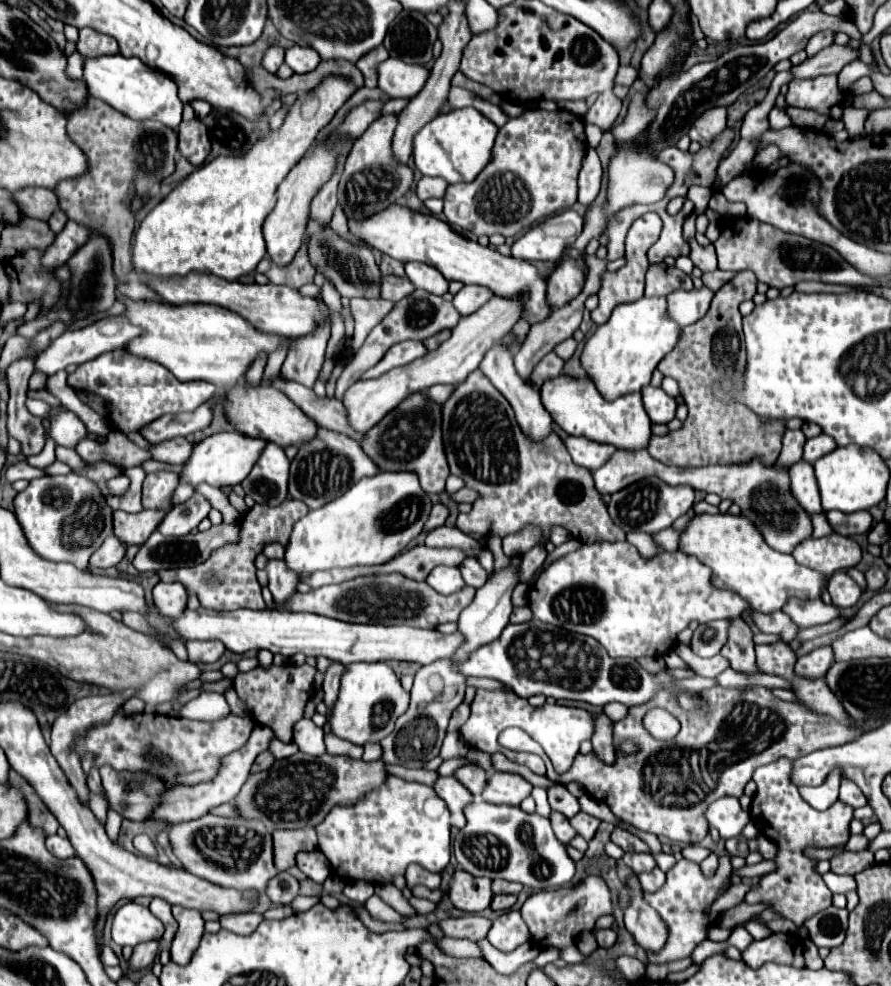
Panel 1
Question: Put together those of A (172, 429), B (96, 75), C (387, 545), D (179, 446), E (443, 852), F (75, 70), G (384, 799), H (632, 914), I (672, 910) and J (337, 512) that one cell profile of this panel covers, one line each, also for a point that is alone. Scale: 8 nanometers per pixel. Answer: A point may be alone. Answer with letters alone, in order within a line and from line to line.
A
B
C J
D
E G
F
H
I

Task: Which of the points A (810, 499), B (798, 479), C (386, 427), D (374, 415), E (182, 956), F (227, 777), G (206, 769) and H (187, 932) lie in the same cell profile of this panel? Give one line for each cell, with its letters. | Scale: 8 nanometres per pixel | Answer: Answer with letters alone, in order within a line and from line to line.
A B
C
D
E H
F
G

